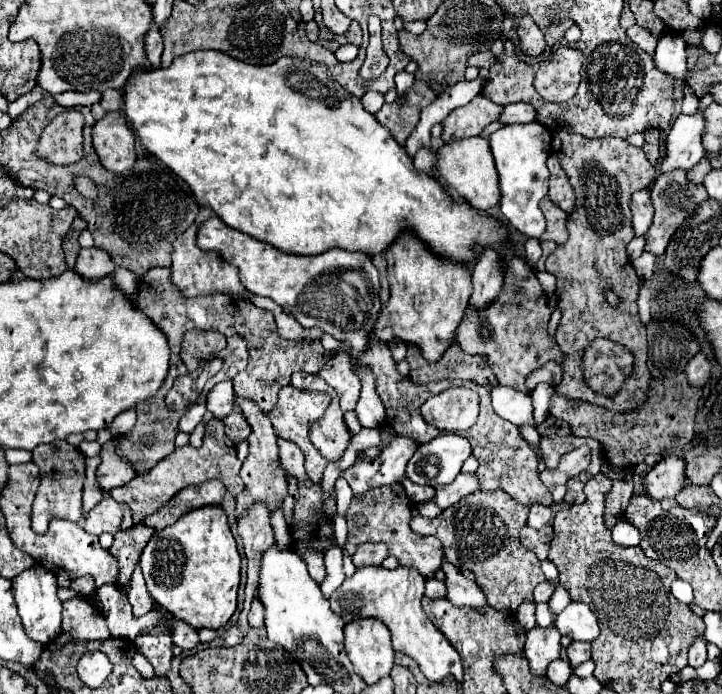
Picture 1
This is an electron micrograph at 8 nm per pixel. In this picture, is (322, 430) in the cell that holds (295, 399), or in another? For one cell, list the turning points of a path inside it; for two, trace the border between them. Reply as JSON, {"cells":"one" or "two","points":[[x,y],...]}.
{"cells":"two","points":[[330,464],[312,444],[310,428],[324,416],[326,410],[331,406],[332,400]]}

